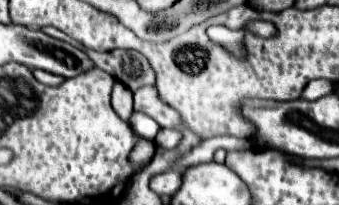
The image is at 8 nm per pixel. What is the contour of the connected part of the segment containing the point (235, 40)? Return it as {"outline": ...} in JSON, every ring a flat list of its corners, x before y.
{"outline":[[214,25,214,27,208,29,208,35,210,35,212,41,224,45,224,47,226,47,228,51,232,51,234,55,238,55,238,57,244,55,244,47,242,47,242,37,244,37,244,33,242,33,242,31,230,31,230,29,222,27,222,25]]}

